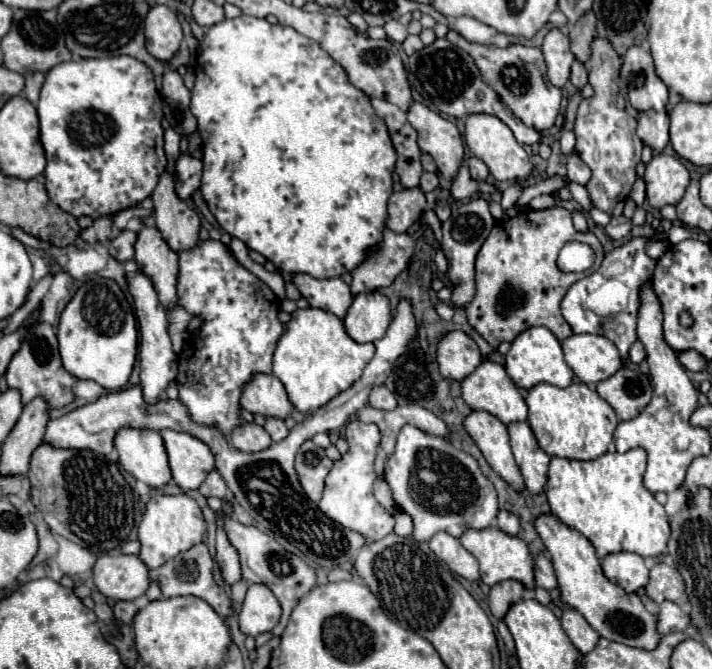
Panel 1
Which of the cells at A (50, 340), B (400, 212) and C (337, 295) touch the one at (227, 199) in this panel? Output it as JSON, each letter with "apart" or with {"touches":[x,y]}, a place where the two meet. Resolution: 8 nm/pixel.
{"A":"apart","B":{"touches":[386,209]},"C":{"touches":[316,277]}}

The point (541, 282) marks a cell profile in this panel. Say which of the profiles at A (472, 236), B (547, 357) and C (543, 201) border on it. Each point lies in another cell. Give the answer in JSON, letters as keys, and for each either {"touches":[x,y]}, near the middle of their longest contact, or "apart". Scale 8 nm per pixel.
{"A":{"touches":[474,264]},"B":{"touches":[543,327]},"C":{"touches":[542,209]}}

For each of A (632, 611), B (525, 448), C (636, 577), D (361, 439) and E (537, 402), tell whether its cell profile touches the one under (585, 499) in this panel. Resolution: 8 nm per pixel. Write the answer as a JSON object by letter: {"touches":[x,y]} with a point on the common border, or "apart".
{"A":{"touches":[579,533]},"B":{"touches":[547,474]},"C":{"touches":[626,551]},"D":"apart","E":{"touches":[580,460]}}

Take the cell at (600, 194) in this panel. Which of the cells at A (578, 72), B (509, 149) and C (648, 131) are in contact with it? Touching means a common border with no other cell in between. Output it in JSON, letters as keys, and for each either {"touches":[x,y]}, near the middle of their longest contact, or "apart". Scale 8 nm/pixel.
{"A":{"touches":[586,72]},"B":"apart","C":{"touches":[636,132]}}

